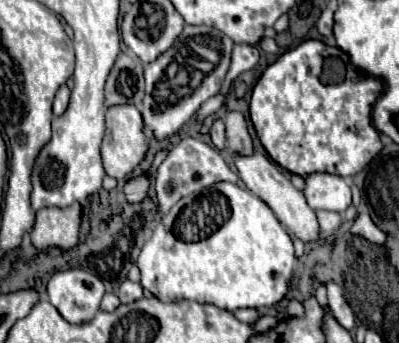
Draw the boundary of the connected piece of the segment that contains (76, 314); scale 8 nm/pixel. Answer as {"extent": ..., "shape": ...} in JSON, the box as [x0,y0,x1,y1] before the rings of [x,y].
{"extent":[47,270,105,324],"shape":[[[65,270],[57,272],[51,276],[47,284],[47,296],[49,302],[59,310],[59,314],[69,322],[69,324],[85,324],[93,320],[93,316],[99,312],[99,302],[105,294],[103,282],[99,276],[85,272],[85,270]]]}

